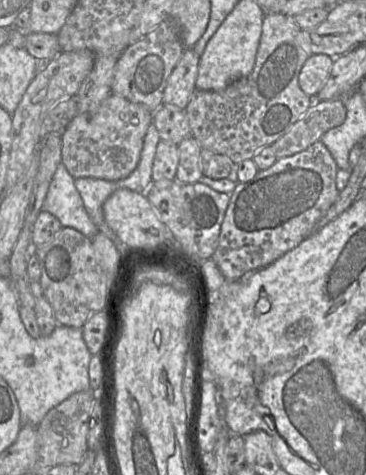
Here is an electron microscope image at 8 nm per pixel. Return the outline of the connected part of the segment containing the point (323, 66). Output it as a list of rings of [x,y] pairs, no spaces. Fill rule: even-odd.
[[[311,54],[301,68],[298,83],[310,97],[315,97],[327,81],[332,65],[332,57],[325,54]]]

